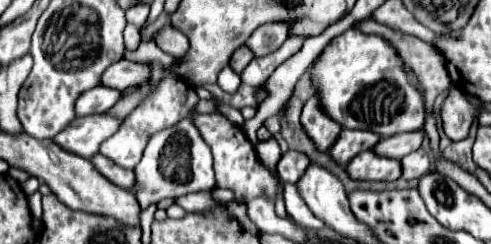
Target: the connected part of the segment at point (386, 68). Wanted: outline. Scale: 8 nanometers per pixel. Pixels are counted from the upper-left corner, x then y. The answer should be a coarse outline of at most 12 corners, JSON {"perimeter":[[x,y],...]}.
{"perimeter":[[379,36],[323,48],[321,108],[381,138],[421,128],[421,94]]}

